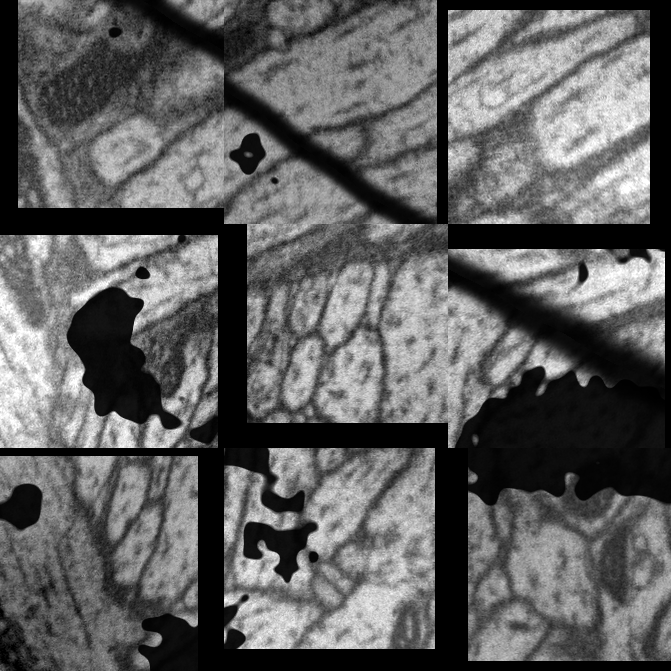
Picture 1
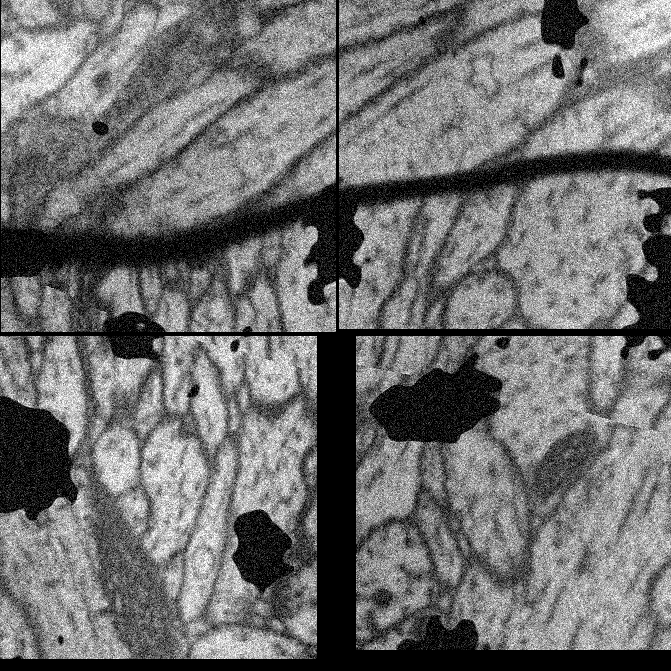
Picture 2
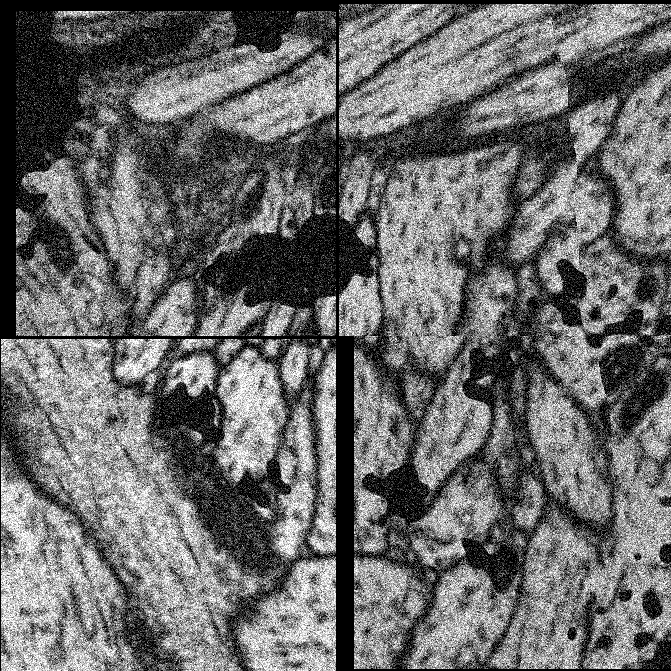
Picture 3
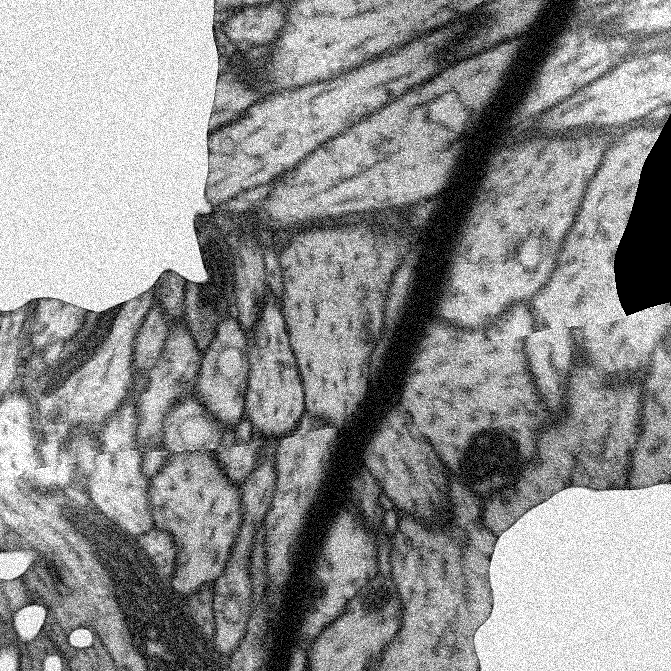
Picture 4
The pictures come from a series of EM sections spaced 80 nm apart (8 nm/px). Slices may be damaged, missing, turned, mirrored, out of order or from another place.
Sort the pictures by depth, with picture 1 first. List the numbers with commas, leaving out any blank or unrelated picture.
1, 3, 2, 4

